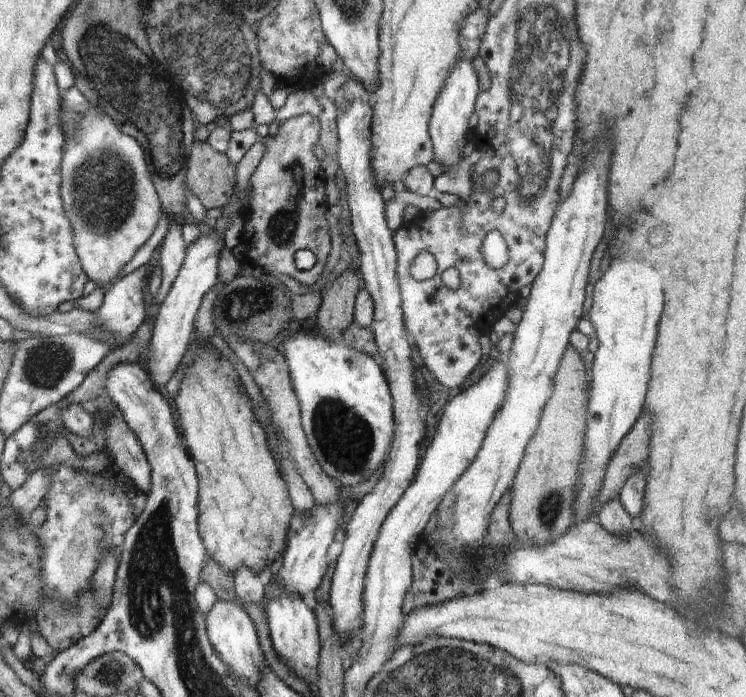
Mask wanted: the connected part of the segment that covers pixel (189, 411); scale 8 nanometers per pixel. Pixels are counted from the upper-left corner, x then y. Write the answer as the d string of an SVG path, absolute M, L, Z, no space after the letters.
M208 349L204 351L193 350L193 353L197 353L193 360L193 363L186 368L185 377L182 377L182 382L180 384L180 392L178 396L174 399L176 402L177 410L180 414L180 422L182 423L182 433L181 436L186 443L191 459L195 464L195 471L197 472L197 479L199 484L198 491L198 530L200 538L202 539L203 545L205 546L207 556L210 559L214 559L220 568L232 573L242 567L248 567L252 572L255 572L258 576L268 574L269 565L277 564L282 562L283 554L285 551L285 537L288 530L290 519L295 514L294 507L292 506L290 495L284 482L284 479L279 473L279 468L277 467L277 462L275 461L271 448L267 442L267 436L265 435L265 430L260 426L257 421L256 414L254 414L251 409L250 398L240 382L240 378L237 374L236 369L233 365L224 358L221 358L216 352L210 352Z

